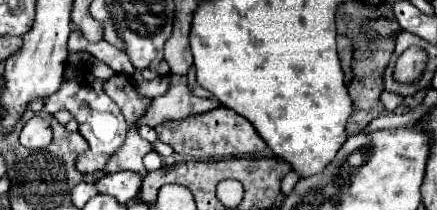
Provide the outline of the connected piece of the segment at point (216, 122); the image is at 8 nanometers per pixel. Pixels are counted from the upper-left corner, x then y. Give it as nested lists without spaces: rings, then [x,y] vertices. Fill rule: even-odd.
[[[218,107],[208,113],[190,115],[188,119],[182,121],[164,121],[154,131],[158,133],[158,139],[162,143],[168,143],[174,149],[174,153],[194,159],[208,159],[208,157],[218,159],[238,153],[260,153],[266,149],[266,143],[260,139],[252,123],[248,123],[248,119],[240,117],[228,107]]]

